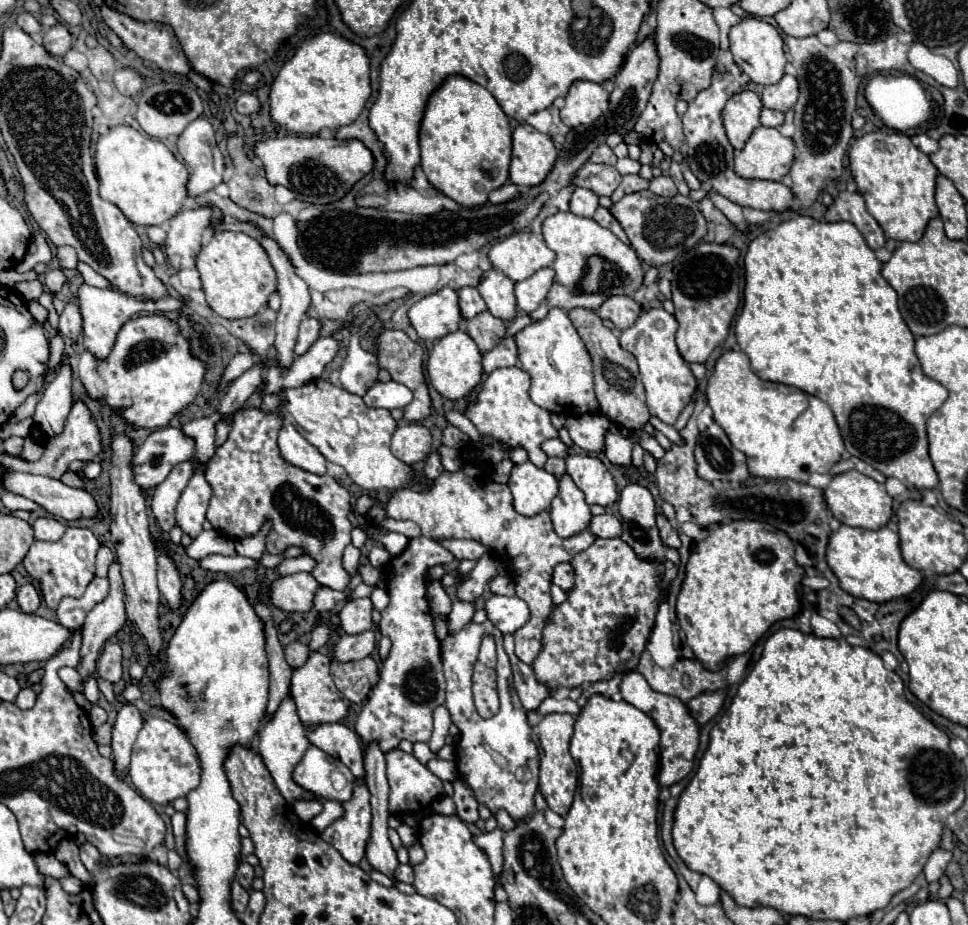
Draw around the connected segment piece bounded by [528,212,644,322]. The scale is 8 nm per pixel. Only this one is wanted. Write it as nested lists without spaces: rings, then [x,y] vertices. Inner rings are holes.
[[[556,212],[554,216],[548,216],[542,224],[542,234],[546,240],[546,246],[556,252],[554,260],[554,286],[550,294],[546,296],[548,308],[544,304],[530,312],[528,316],[532,322],[538,322],[548,314],[550,308],[558,306],[562,310],[572,308],[588,308],[598,310],[602,302],[610,296],[634,296],[634,292],[644,284],[644,266],[638,254],[632,246],[624,244],[620,238],[616,238],[610,230],[602,228],[596,220],[576,216],[572,212]],[[590,258],[600,258],[600,272],[590,272]]]

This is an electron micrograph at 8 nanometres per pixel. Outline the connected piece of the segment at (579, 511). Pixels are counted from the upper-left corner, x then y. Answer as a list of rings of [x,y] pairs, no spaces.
[[[564,476],[560,480],[560,492],[552,500],[550,518],[560,538],[572,538],[588,530],[588,522],[592,520],[590,506],[586,504],[584,494],[574,486],[570,476]]]

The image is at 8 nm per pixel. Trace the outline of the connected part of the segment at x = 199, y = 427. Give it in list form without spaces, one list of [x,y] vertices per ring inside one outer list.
[[[212,414],[210,418],[200,418],[182,426],[184,434],[196,442],[196,458],[200,464],[208,462],[214,454],[214,424],[220,420],[220,414]]]

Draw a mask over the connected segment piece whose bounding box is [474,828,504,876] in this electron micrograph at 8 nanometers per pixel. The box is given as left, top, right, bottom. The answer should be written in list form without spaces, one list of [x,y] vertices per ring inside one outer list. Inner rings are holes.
[[[500,828],[474,836],[474,842],[488,856],[492,870],[494,870],[494,876],[498,876],[500,870],[502,870],[502,836],[504,836],[504,832]]]

